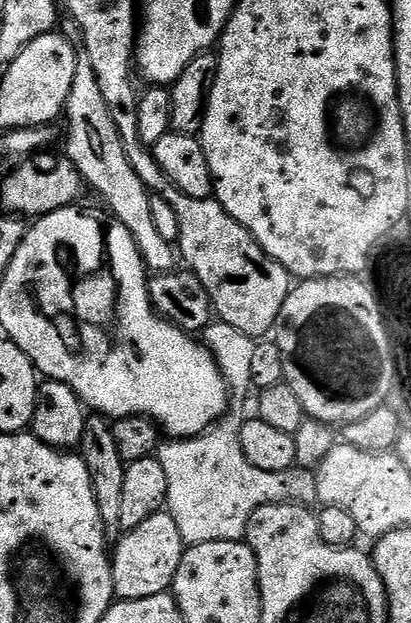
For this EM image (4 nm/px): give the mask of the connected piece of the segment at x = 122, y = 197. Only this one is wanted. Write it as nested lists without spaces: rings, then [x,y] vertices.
[[[79,60],[75,64],[75,75],[73,76],[73,88],[69,88],[69,100],[65,111],[67,118],[67,154],[66,161],[72,162],[77,168],[77,172],[83,177],[84,183],[91,186],[99,193],[99,198],[111,209],[110,217],[119,222],[128,232],[131,233],[139,255],[143,258],[143,265],[151,272],[167,272],[176,265],[177,250],[172,243],[165,240],[153,222],[153,213],[150,207],[152,195],[147,187],[141,184],[141,180],[135,172],[133,166],[129,164],[125,156],[123,142],[120,140],[113,120],[109,117],[109,110],[105,108],[105,100],[101,97],[101,88],[97,85],[97,78],[93,76],[93,68],[87,61]]]

